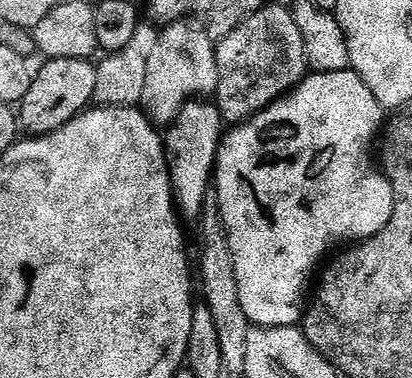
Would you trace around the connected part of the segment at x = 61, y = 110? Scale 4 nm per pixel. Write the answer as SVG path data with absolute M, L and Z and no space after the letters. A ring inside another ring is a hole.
M87 57L82 59L48 59L43 62L41 69L35 70L30 91L18 103L18 125L25 134L34 137L47 137L48 134L58 131L66 123L70 123L93 104L94 86L98 83L96 65Z

